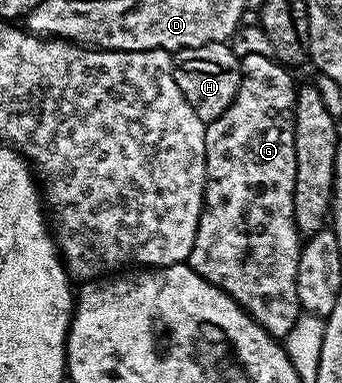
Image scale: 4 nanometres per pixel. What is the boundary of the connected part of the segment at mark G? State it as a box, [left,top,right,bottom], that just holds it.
[187,53,303,340]

